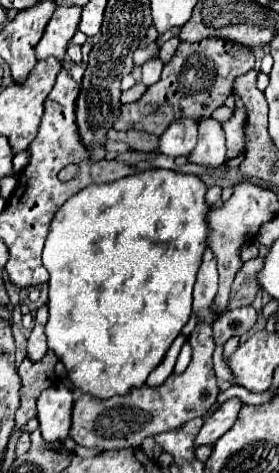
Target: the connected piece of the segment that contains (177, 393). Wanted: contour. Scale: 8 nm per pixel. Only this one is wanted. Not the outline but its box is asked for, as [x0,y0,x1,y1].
[69,322,219,450]

